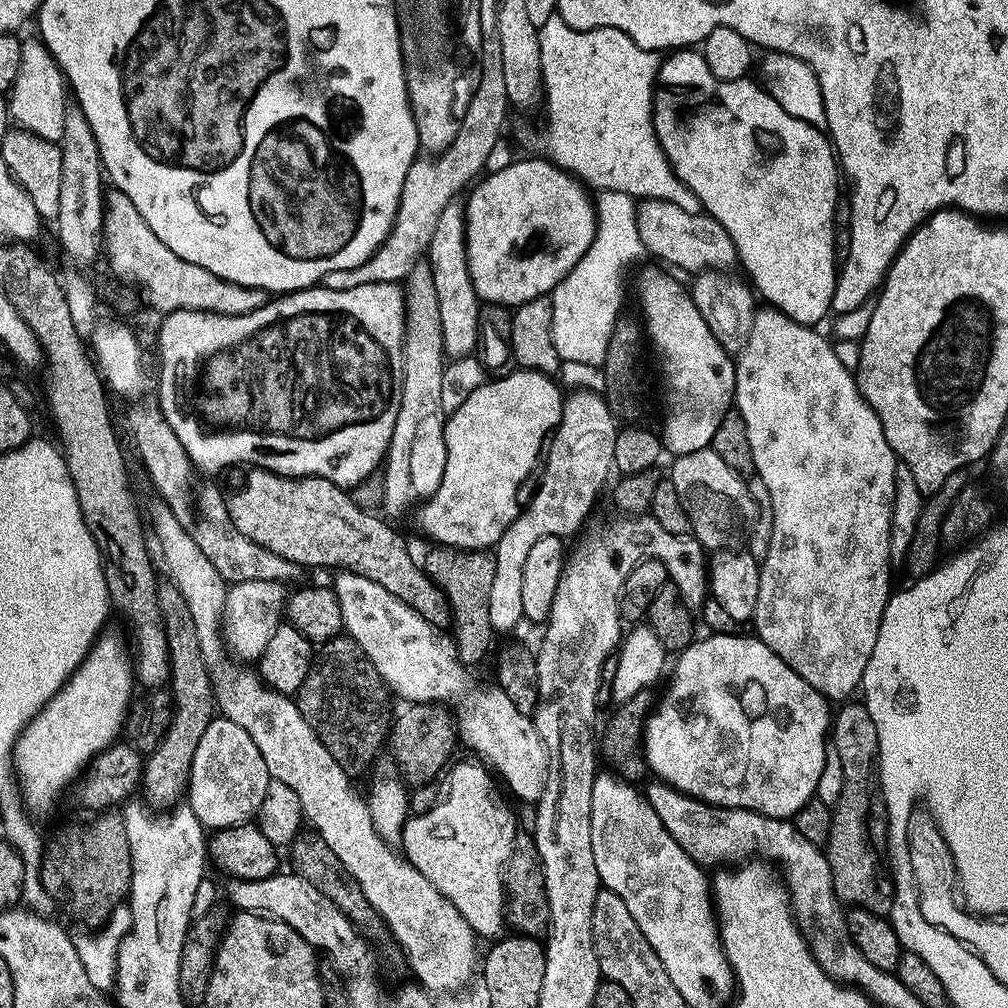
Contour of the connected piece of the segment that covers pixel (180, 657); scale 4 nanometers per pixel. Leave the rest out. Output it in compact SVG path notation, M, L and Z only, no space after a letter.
M164 578L161 579L157 586L157 600L158 606L161 608L161 618L164 621L164 632L166 642L168 643L168 652L169 652L169 663L171 664L171 681L170 689L170 700L174 707L171 709L171 720L168 723L168 729L164 733L164 737L160 741L160 745L153 751L144 761L144 770L143 770L143 790L148 797L146 797L147 803L151 805L153 809L156 810L171 810L181 803L182 797L187 793L188 790L188 781L191 778L191 763L194 760L194 750L197 749L198 742L201 741L202 734L205 733L207 726L212 721L213 717L217 715L218 712L218 700L214 695L214 684L212 688L212 676L210 673L210 665L204 661L204 655L202 654L202 646L198 646L198 634L194 627L194 617L190 614L190 606L186 606L186 598L182 598L182 594L178 590L178 586L174 583L173 580Z

